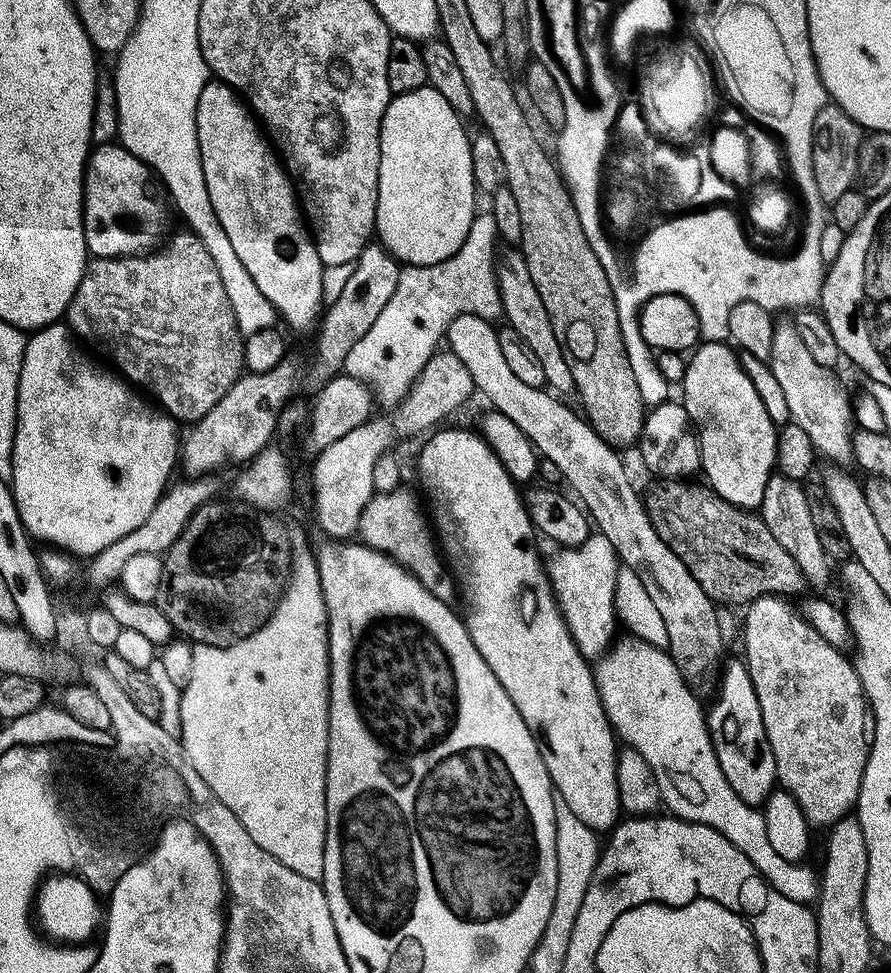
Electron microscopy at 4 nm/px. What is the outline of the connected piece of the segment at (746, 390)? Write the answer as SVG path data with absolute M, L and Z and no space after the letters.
M704 340L696 344L694 351L687 357L685 376L682 383L684 397L682 403L688 419L692 421L700 442L700 466L707 487L726 502L745 510L759 509L766 482L774 475L776 468L776 434L778 425L766 414L750 374L746 374L741 357L731 343L724 340Z

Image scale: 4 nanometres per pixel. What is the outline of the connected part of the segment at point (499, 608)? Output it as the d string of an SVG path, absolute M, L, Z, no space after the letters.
M448 427L433 431L420 452L420 484L432 503L430 516L447 567L450 572L452 567L460 583L460 592L468 603L468 632L478 654L482 654L486 666L494 670L494 678L498 678L506 694L510 694L518 714L522 714L526 726L538 738L555 795L563 798L566 806L570 806L586 826L595 828L597 833L607 833L616 827L622 816L616 777L618 737L604 713L593 665L578 650L560 613L560 605L556 603L545 565L542 560L540 564L539 554L532 549L532 520L517 485L483 436L464 428Z

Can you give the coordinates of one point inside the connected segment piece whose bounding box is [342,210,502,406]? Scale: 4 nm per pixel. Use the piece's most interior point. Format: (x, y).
(388, 358)

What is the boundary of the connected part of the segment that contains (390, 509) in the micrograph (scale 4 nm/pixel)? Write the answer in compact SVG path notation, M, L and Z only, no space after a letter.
M406 488L375 493L364 507L358 534L368 547L386 553L420 581L435 584L443 578L444 564L431 525L427 517L424 518L415 496L406 491Z

